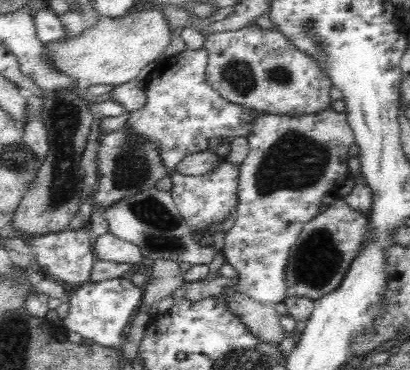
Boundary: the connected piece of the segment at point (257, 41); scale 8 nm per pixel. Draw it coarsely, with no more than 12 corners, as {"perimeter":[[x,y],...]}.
{"perimeter":[[276,30],[205,35],[206,82],[250,110],[328,108],[332,82]]}

